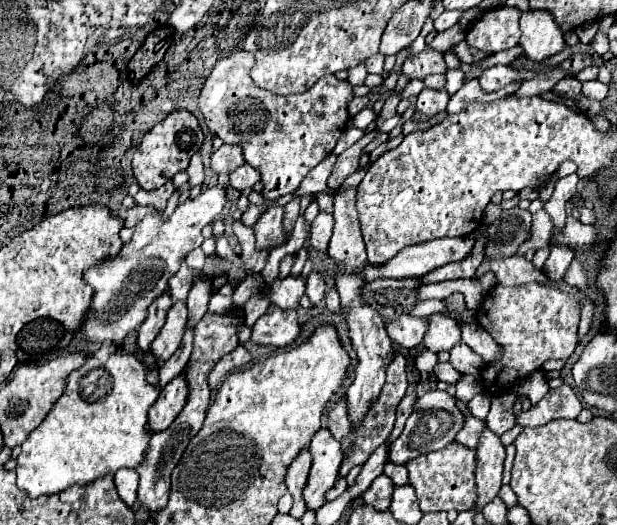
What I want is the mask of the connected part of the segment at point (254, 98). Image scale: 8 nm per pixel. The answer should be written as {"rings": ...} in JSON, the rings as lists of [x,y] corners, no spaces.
{"rings":[[[232,52],[216,62],[210,76],[206,78],[200,92],[200,112],[204,114],[206,126],[214,136],[224,144],[238,144],[244,152],[244,160],[262,174],[264,198],[276,200],[278,196],[292,194],[306,174],[318,166],[328,154],[332,154],[340,134],[350,122],[348,102],[354,98],[352,86],[348,80],[338,80],[334,74],[320,78],[312,90],[306,90],[298,96],[276,96],[268,90],[254,86],[250,78],[250,68],[254,66],[254,56],[250,52]]]}

